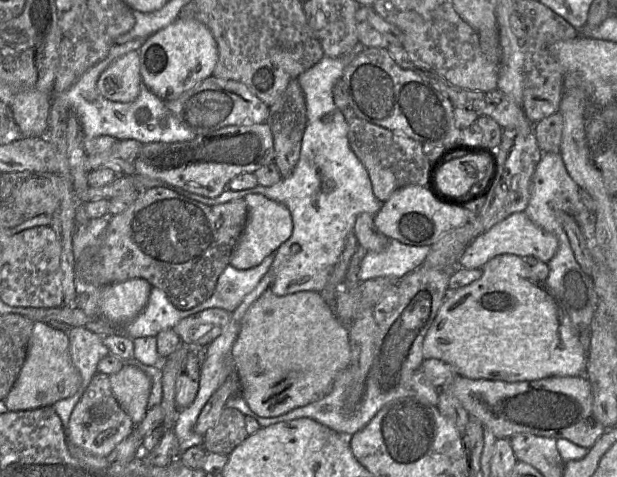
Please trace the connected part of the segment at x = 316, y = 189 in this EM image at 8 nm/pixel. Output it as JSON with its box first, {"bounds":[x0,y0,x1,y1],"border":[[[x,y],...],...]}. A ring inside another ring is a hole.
{"bounds":[173,42,384,454],"border":[[[359,42],[351,51],[338,58],[331,58],[324,55],[317,64],[303,72],[297,78],[305,96],[307,109],[307,125],[302,138],[299,160],[289,177],[282,178],[278,183],[272,186],[257,185],[257,193],[246,193],[246,195],[261,194],[270,200],[285,205],[289,209],[292,217],[292,234],[289,239],[282,243],[275,251],[275,257],[272,264],[256,287],[242,299],[238,308],[232,312],[231,321],[224,328],[223,332],[203,349],[199,387],[196,397],[188,407],[178,411],[173,426],[173,431],[179,442],[180,454],[190,447],[203,445],[203,436],[195,431],[195,424],[210,396],[228,378],[231,348],[239,333],[240,321],[249,307],[265,292],[271,292],[277,296],[290,295],[300,291],[321,292],[328,282],[334,265],[340,258],[346,237],[350,233],[354,233],[354,225],[358,215],[361,213],[369,213],[374,216],[383,206],[384,202],[379,201],[373,193],[367,170],[349,145],[347,120],[342,111],[336,107],[333,100],[334,85],[342,79],[344,69],[365,48],[366,47]]]}

